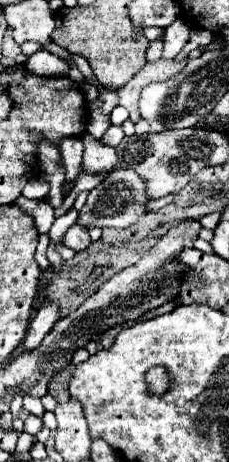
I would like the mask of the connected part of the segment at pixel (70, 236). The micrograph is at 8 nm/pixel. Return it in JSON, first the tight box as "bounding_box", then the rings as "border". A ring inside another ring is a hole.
{"bounding_box":[65,225,91,251],"border":[[[71,225],[69,231],[65,233],[65,245],[69,245],[73,251],[81,251],[91,243],[91,237],[85,227],[81,225]]]}

